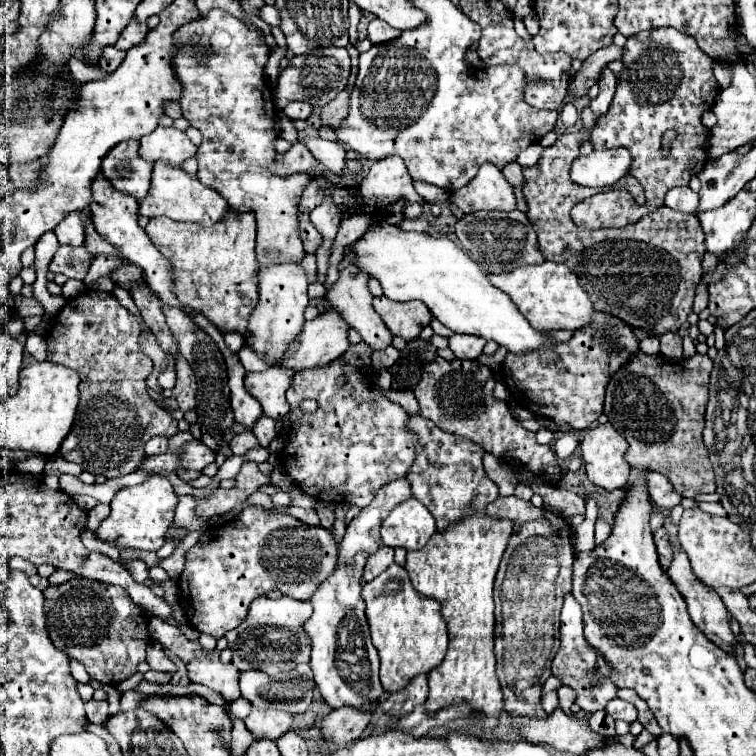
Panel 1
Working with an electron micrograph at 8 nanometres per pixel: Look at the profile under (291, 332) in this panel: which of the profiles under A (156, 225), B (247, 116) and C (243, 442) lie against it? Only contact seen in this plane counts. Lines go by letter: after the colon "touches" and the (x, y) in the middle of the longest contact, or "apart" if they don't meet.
A: touches (256, 304)
B: touches (280, 263)
C: apart

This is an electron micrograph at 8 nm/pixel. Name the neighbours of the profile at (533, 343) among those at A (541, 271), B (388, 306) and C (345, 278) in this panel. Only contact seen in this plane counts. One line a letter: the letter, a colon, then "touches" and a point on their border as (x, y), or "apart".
A: touches (515, 305)
B: touches (411, 300)
C: touches (358, 268)

